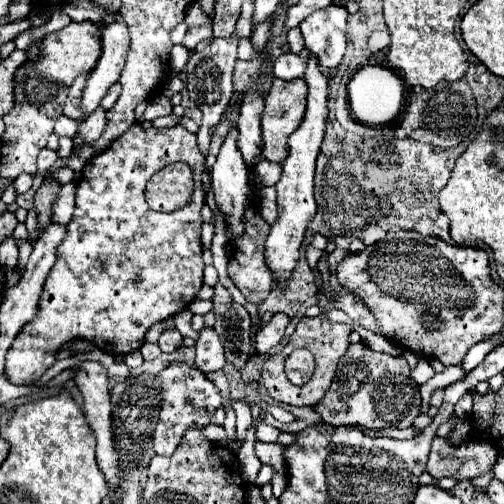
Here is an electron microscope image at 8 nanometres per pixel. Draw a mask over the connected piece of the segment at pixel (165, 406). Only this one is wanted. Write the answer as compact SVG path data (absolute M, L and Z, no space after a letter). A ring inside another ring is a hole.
M173 362L167 368L163 368L155 380L161 384L161 412L159 412L159 422L155 428L153 436L153 446L155 452L161 456L171 456L181 442L181 436L189 426L207 426L215 414L215 410L223 404L221 394L217 386L197 368L185 364L185 362ZM193 404L193 406L191 406Z

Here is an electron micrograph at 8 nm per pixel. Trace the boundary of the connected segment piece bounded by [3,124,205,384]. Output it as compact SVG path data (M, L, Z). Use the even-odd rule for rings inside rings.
M133 124L123 136L119 136L117 140L113 140L113 144L111 144L105 152L97 154L93 160L89 160L89 162L85 164L83 176L81 176L79 186L77 186L77 200L75 200L77 206L75 206L75 212L73 212L71 222L67 224L67 236L65 236L65 240L61 242L61 248L57 250L57 262L55 262L55 266L51 268L51 272L49 272L49 276L47 276L47 282L45 282L45 286L43 286L43 294L41 294L41 302L39 302L37 320L29 322L29 324L17 334L17 340L13 340L13 344L11 344L9 352L7 352L3 376L5 376L11 384L33 384L35 380L39 380L39 378L47 372L47 368L53 364L55 352L59 350L59 346L61 346L63 342L67 342L67 340L73 340L73 338L89 340L89 342L93 342L97 348L101 348L101 350L105 350L105 352L109 352L109 354L121 354L121 356L125 356L125 354L129 354L129 352L133 352L133 350L139 350L141 344L143 344L145 332L147 332L155 322L163 322L163 320L175 316L177 312L181 312L183 308L187 308L187 306L195 300L199 288L203 286L203 258L201 258L201 254L203 254L203 244L201 244L201 206L205 204L205 192L203 192L203 182L201 182L203 170L205 170L205 154L203 154L203 152L199 150L199 146L197 146L197 136L195 136L193 132L189 132L189 130L185 130L185 126L181 126L181 124L175 124L175 126L171 126L171 128L153 128L153 126L151 126L151 128L147 128L147 130L143 130L139 124ZM175 160L185 160L185 162L189 162L189 164L193 166L193 174L195 174L195 192L193 192L193 200L191 200L185 208L175 210L175 212L171 212L171 214L155 212L155 210L151 210L151 208L147 206L147 202L145 202L145 184L149 182L149 178L151 178L157 170L161 170L161 168L167 166L167 164L173 164Z

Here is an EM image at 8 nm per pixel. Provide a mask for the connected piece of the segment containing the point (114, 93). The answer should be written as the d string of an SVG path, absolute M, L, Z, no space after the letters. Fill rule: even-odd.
M117 82L117 84L113 84L113 86L109 88L109 92L107 92L107 96L105 96L105 100L103 100L103 104L101 104L101 106L103 106L105 110L113 108L113 104L115 104L115 102L119 100L119 96L121 96L121 90L123 90L123 88L121 88L121 84L119 84L119 82Z

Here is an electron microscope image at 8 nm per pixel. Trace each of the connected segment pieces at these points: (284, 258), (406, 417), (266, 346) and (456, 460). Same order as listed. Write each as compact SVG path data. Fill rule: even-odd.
M309 52L305 54L307 68L305 68L305 82L309 86L309 96L307 96L307 112L303 116L303 122L299 128L289 136L289 156L283 162L283 174L281 180L275 184L277 188L277 204L279 204L279 216L275 224L271 226L271 232L265 242L265 258L269 268L275 274L275 280L287 280L291 270L297 264L299 258L299 248L307 232L309 220L315 216L317 206L313 200L313 174L315 174L315 160L321 150L323 138L325 138L325 128L327 128L327 116L329 116L329 74L319 70L319 60L317 56L311 56Z
M353 344L341 358L335 382L315 410L321 412L323 420L331 426L359 424L373 430L387 426L409 428L421 410L419 384L411 378L411 370L403 356L389 356L387 360L381 352L371 352L363 344ZM387 374L389 380L383 382Z
M277 312L271 322L267 322L265 326L261 326L255 334L255 350L257 354L267 354L273 346L279 344L279 340L283 338L283 332L287 328L289 316L283 312Z
M435 436L427 460L427 472L439 480L451 476L455 480L473 480L481 474L493 472L499 452L491 442L467 440L467 444L453 446L447 438Z

